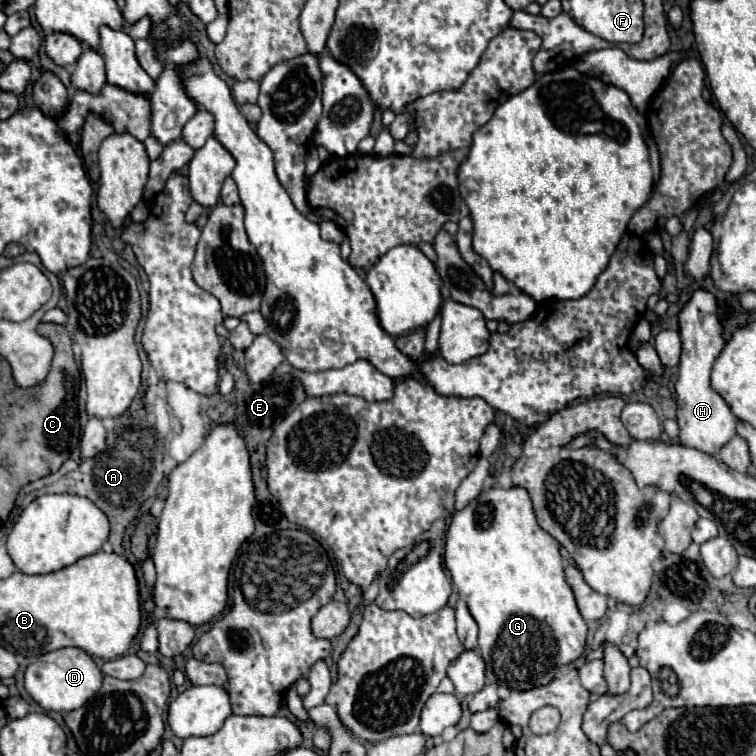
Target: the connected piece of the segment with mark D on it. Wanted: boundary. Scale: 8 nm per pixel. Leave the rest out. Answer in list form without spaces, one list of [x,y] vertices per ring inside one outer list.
[[[61,648],[41,654],[25,670],[25,690],[45,712],[69,712],[83,706],[101,686],[103,674],[95,662],[79,648]]]

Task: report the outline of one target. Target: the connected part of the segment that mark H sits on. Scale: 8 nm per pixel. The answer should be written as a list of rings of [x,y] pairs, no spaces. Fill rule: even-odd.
[[[695,290],[691,300],[687,302],[687,306],[679,312],[679,334],[681,334],[681,362],[679,362],[679,378],[675,384],[677,390],[677,424],[679,424],[679,444],[681,446],[689,446],[695,450],[701,450],[705,454],[717,456],[719,450],[737,434],[735,426],[737,426],[737,418],[733,416],[731,408],[727,406],[727,402],[715,392],[711,390],[711,366],[715,362],[715,358],[721,354],[725,340],[723,340],[723,328],[721,328],[721,320],[719,320],[719,312],[723,312],[715,300],[713,294],[705,292],[705,290]]]

